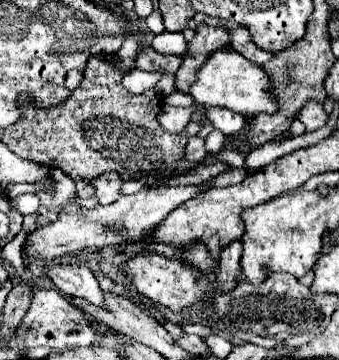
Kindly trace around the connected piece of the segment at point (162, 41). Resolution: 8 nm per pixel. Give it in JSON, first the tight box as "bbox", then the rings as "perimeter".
{"bbox":[150,31,188,55],"perimeter":[[[162,31],[158,35],[154,35],[152,43],[150,43],[158,53],[180,53],[180,55],[186,55],[186,47],[188,47],[188,41],[182,37],[182,33],[168,33],[168,31]]]}

